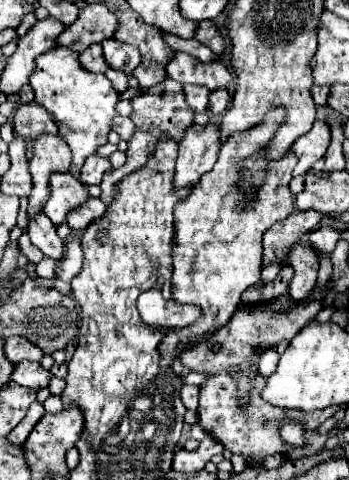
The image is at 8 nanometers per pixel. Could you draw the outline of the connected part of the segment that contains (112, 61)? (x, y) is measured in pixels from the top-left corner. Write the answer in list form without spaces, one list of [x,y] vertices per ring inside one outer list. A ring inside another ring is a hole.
[[[107,38],[103,42],[103,54],[105,60],[111,68],[127,74],[131,78],[131,82],[135,82],[133,70],[139,66],[141,58],[137,58],[137,48],[123,44],[123,42],[115,42],[115,38]]]

